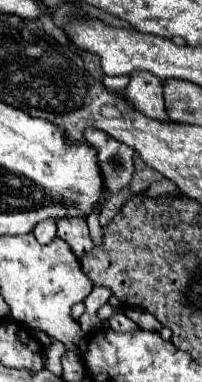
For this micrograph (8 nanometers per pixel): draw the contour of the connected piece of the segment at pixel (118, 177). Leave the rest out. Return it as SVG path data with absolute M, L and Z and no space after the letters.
M85 129L85 139L97 149L99 167L105 177L105 193L111 195L127 187L133 177L133 149L99 129Z

